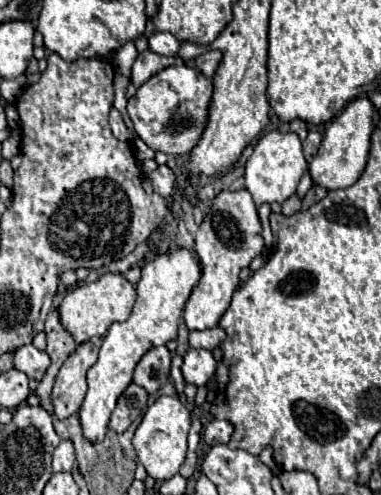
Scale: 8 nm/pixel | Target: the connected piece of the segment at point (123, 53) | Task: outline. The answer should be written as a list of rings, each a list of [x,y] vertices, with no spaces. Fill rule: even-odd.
[[[122,45],[122,49],[118,51],[118,69],[124,77],[130,77],[130,69],[132,69],[132,63],[136,61],[138,57],[138,49],[136,47],[130,47],[130,45]]]

